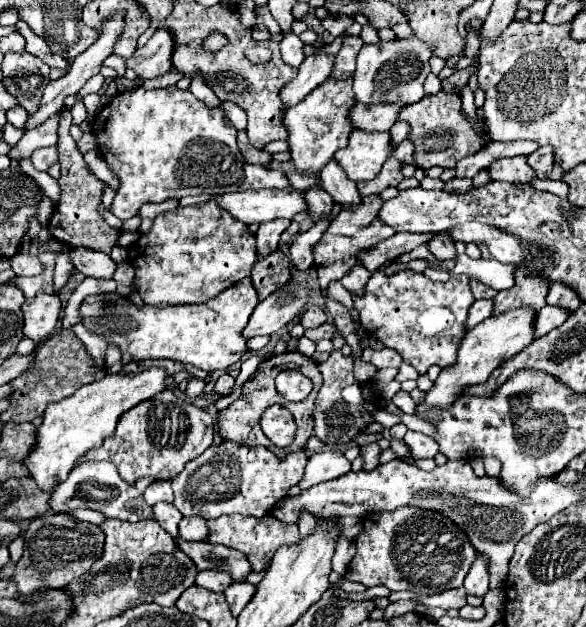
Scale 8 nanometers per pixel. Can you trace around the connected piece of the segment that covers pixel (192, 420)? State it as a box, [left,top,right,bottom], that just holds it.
[81,390,213,484]

